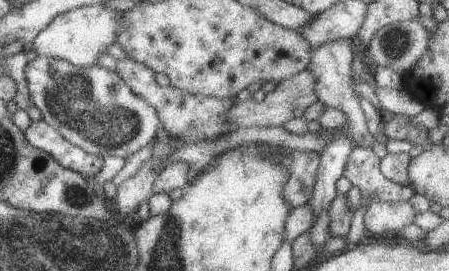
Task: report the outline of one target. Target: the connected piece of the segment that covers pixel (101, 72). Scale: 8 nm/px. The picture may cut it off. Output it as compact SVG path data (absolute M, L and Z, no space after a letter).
M37 55L25 66L25 79L31 101L40 110L45 122L53 126L68 142L78 145L86 152L101 157L120 156L126 159L128 155L136 154L153 142L160 130L160 118L156 108L145 98L138 96L117 72L101 65L78 68L68 61Z

